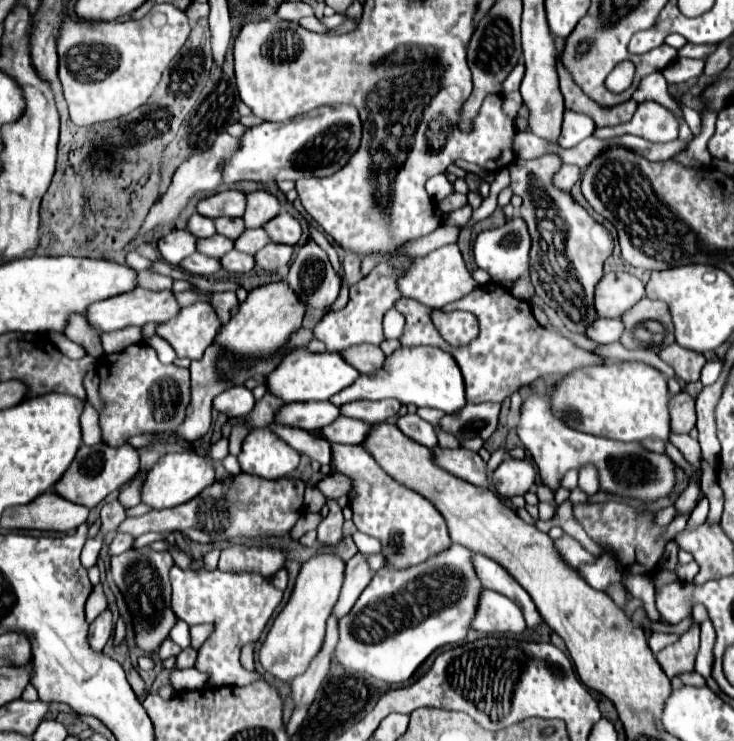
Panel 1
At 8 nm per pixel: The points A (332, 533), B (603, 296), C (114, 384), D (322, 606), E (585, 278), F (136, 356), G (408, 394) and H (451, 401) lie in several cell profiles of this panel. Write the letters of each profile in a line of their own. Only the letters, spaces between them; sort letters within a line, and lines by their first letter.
A
B
C F
D
E
G H

